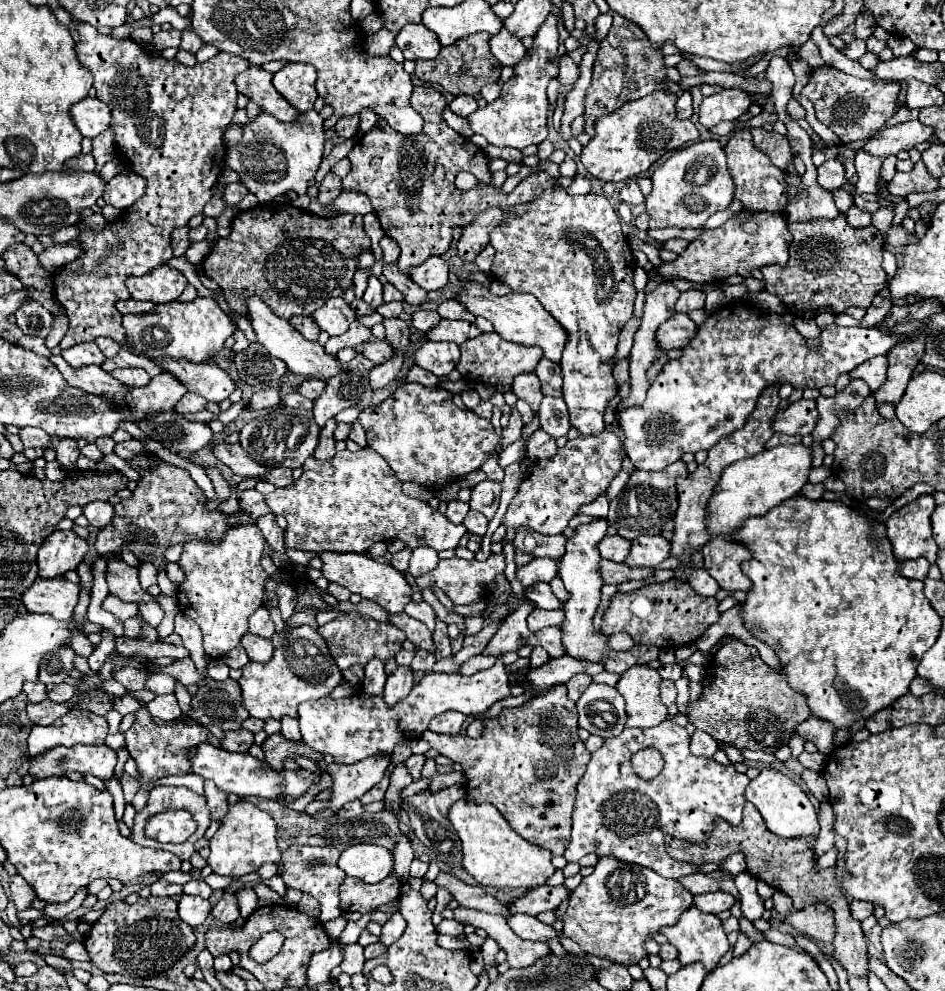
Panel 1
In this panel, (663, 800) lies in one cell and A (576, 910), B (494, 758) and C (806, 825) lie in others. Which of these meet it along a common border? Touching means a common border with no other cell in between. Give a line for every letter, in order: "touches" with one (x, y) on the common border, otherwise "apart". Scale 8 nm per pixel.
A: touches (639, 865)
B: touches (574, 803)
C: touches (745, 791)

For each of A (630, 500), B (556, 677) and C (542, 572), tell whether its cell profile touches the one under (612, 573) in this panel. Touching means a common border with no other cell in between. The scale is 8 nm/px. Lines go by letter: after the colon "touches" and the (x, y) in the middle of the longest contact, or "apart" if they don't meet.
A: apart
B: apart
C: apart

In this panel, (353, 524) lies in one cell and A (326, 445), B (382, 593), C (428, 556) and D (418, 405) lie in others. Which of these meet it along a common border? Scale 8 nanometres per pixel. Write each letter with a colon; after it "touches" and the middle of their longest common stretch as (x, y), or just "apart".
A: touches (323, 459)
B: touches (341, 552)
C: touches (427, 546)
D: touches (386, 461)

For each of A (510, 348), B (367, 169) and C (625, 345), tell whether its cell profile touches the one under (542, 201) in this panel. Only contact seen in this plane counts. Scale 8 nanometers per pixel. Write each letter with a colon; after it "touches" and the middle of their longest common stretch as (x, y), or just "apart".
A: apart
B: touches (540, 192)
C: touches (618, 338)

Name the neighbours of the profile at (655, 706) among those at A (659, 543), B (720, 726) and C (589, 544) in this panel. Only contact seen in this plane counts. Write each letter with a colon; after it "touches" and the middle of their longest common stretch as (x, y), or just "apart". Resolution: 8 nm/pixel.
A: apart
B: apart
C: touches (632, 666)

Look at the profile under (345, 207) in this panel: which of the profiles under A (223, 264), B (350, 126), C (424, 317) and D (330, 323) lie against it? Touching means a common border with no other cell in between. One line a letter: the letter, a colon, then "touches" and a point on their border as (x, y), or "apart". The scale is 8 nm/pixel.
A: touches (333, 215)
B: apart
C: apart
D: apart

